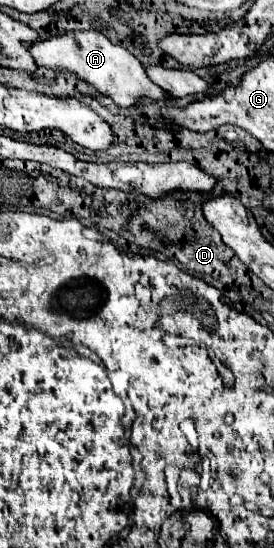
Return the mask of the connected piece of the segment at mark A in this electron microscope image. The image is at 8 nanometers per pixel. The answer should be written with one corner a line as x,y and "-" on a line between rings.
89,30
89,32
69,32
63,36
53,36
49,40
35,42
29,46
35,62
39,66
51,68
55,72
69,70
79,80
87,82
93,90
97,90
103,96
109,96
119,108
133,108
143,102
143,98
149,98
151,102
159,102
163,98
171,98
163,90
159,90
157,84
151,82
147,76
143,64
139,58
135,58
129,50
125,50
119,44
109,42
101,32

